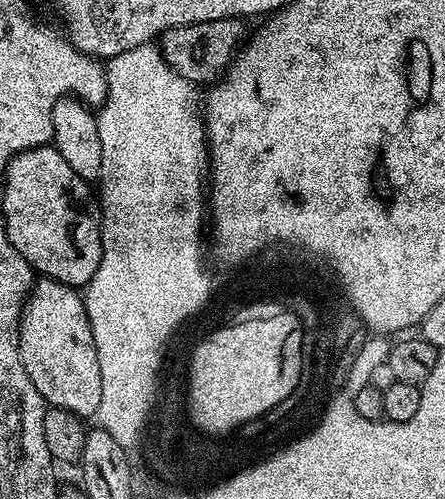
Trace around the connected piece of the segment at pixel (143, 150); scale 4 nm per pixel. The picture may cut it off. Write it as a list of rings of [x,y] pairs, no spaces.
[[[150,44],[150,45],[148,45],[148,46],[140,46],[140,47],[139,47],[139,48],[127,48],[127,52],[119,52],[119,56],[115,56],[115,57],[114,57],[114,58],[110,58],[110,59],[108,59],[108,62],[107,62],[107,65],[106,65],[106,66],[105,66],[105,75],[106,75],[106,76],[107,76],[107,96],[106,96],[106,97],[105,97],[105,103],[103,103],[103,105],[102,105],[102,106],[101,106],[101,107],[99,107],[99,109],[98,109],[98,110],[97,110],[97,111],[96,111],[96,116],[97,116],[97,127],[98,127],[98,128],[99,128],[99,140],[100,140],[100,141],[101,141],[101,143],[102,143],[102,144],[103,144],[103,168],[102,168],[102,169],[101,169],[101,177],[100,177],[100,179],[99,179],[99,187],[100,187],[100,186],[101,186],[101,194],[100,194],[100,190],[99,190],[99,209],[100,209],[100,211],[101,211],[101,259],[100,259],[100,260],[99,260],[99,268],[98,268],[98,269],[97,269],[97,271],[96,271],[96,272],[95,272],[95,276],[91,276],[91,280],[90,280],[90,281],[89,281],[89,283],[87,283],[87,284],[86,284],[86,286],[84,286],[84,288],[83,288],[83,297],[84,297],[84,299],[85,299],[85,311],[86,311],[86,312],[87,312],[87,320],[88,320],[88,321],[89,321],[89,323],[90,323],[90,324],[91,324],[91,336],[95,336],[95,352],[96,352],[96,353],[97,353],[97,355],[98,355],[98,356],[99,356],[99,376],[103,376],[103,400],[99,400],[99,408],[98,408],[98,409],[97,409],[97,413],[96,413],[96,415],[95,415],[95,418],[96,418],[96,421],[98,421],[98,420],[99,420],[99,421],[101,421],[101,422],[98,422],[98,423],[99,423],[99,426],[100,426],[100,429],[102,429],[102,430],[106,430],[106,431],[107,431],[107,432],[111,432],[111,436],[115,436],[115,440],[119,440],[119,444],[120,444],[120,445],[121,445],[121,446],[124,446],[124,447],[126,447],[126,448],[133,448],[133,445],[135,445],[135,444],[136,444],[136,442],[137,442],[137,445],[138,445],[138,442],[139,442],[139,439],[140,439],[140,438],[141,438],[141,437],[142,437],[142,434],[143,434],[143,431],[144,431],[144,430],[145,430],[145,429],[146,429],[146,425],[147,425],[147,419],[148,419],[148,418],[149,418],[149,417],[150,417],[150,414],[151,414],[151,403],[152,403],[152,402],[153,402],[153,401],[154,401],[154,393],[155,393],[155,391],[156,391],[156,389],[157,389],[157,387],[158,387],[158,385],[159,385],[159,384],[158,384],[158,380],[159,380],[159,373],[158,373],[158,371],[157,371],[157,369],[156,369],[156,367],[157,367],[157,360],[158,360],[158,351],[159,351],[159,350],[160,350],[160,349],[166,349],[166,346],[167,346],[167,343],[168,343],[168,342],[169,342],[169,338],[168,338],[168,333],[169,333],[169,330],[171,330],[171,329],[172,329],[172,325],[173,325],[173,323],[177,323],[177,321],[178,321],[178,319],[181,319],[181,318],[184,318],[184,317],[185,317],[185,315],[186,315],[186,314],[189,314],[189,312],[190,312],[190,311],[193,311],[193,309],[194,309],[194,307],[196,307],[196,306],[199,306],[199,305],[200,305],[200,304],[201,304],[201,302],[202,302],[202,298],[205,298],[205,290],[206,290],[206,282],[205,282],[205,276],[204,276],[204,274],[202,274],[202,269],[201,269],[201,264],[200,264],[200,263],[199,263],[199,262],[197,262],[197,259],[198,259],[198,258],[199,258],[199,257],[200,257],[200,243],[199,243],[199,241],[198,241],[198,227],[199,227],[199,226],[200,226],[200,218],[201,218],[201,189],[203,189],[203,188],[204,188],[204,187],[205,187],[205,185],[206,185],[206,184],[207,184],[207,171],[208,171],[208,169],[209,169],[209,139],[208,139],[208,138],[206,138],[206,136],[205,136],[205,119],[204,119],[204,117],[203,117],[203,114],[202,114],[202,110],[203,110],[203,106],[202,106],[202,103],[201,103],[201,102],[200,102],[200,101],[199,101],[199,94],[198,94],[198,98],[197,98],[197,90],[198,90],[198,87],[197,87],[197,86],[196,86],[196,85],[194,85],[194,83],[191,83],[191,82],[188,82],[188,81],[187,81],[187,80],[186,80],[186,78],[184,78],[184,77],[183,77],[183,76],[179,76],[179,75],[178,75],[178,74],[177,74],[177,73],[176,73],[176,72],[175,72],[175,71],[174,71],[174,70],[173,70],[173,69],[171,69],[171,67],[169,67],[169,65],[167,65],[167,63],[166,63],[166,62],[165,62],[165,58],[164,58],[164,56],[163,56],[163,55],[161,55],[161,51],[160,51],[160,49],[158,49],[158,47],[157,47],[157,46],[156,46],[156,45],[153,45],[153,44]]]

